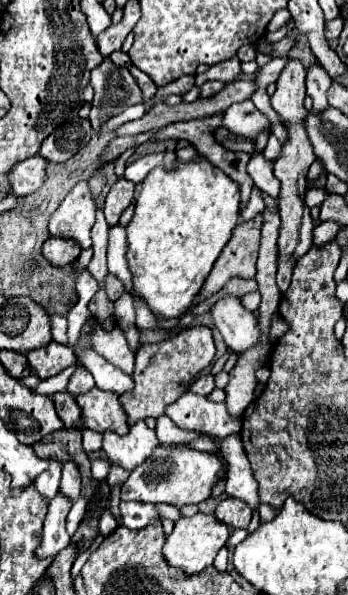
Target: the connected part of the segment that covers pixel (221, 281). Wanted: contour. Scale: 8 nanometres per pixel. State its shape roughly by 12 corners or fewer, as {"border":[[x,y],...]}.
{"border":[[262,224],[234,228],[200,292],[218,292],[232,276],[256,276]]}

